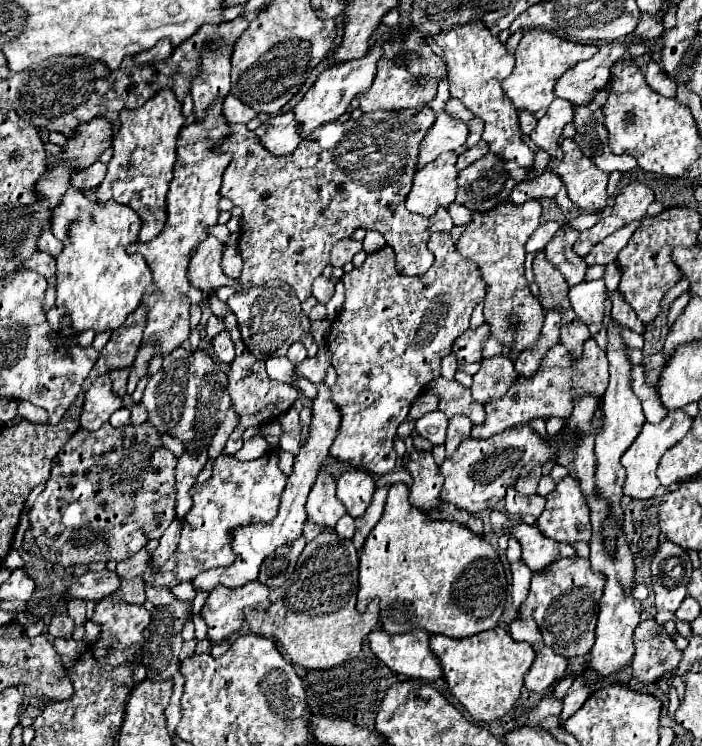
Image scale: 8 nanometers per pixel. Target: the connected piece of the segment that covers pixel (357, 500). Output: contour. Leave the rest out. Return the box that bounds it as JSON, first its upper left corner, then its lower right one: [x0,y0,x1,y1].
[336,471,374,519]

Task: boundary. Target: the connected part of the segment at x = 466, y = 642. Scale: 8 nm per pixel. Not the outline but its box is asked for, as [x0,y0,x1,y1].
[430,627,534,723]

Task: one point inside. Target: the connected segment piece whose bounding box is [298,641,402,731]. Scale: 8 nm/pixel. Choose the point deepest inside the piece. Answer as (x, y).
(353, 691)

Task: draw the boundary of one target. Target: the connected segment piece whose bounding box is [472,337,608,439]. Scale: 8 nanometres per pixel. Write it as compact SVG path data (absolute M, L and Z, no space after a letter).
M592 337L584 343L582 359L574 361L574 365L570 365L568 351L558 343L548 355L548 361L544 361L544 373L540 373L540 377L530 377L530 379L524 377L514 381L508 393L500 401L490 401L486 405L486 421L484 425L472 427L472 437L488 439L514 425L528 423L534 417L568 419L572 415L574 401L578 397L584 397L584 395L602 397L606 385L608 385L608 359L606 359L606 353L596 345Z

